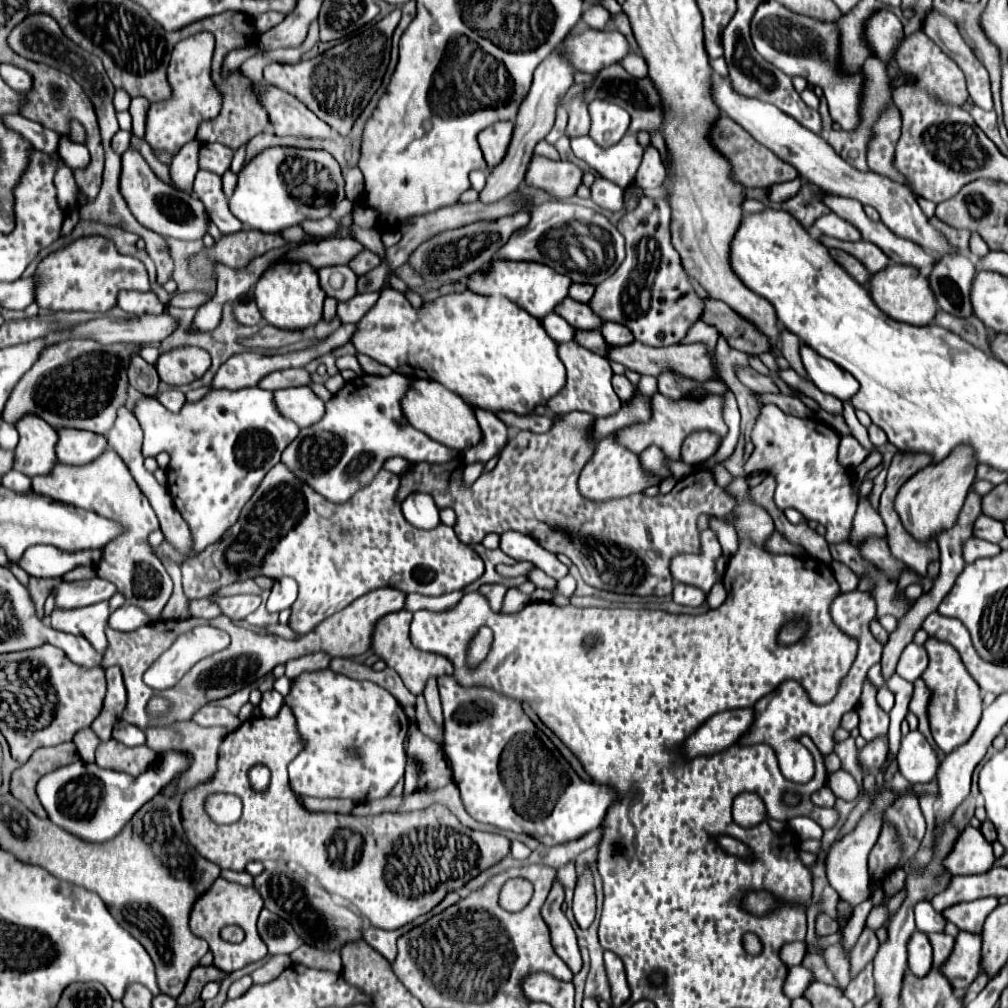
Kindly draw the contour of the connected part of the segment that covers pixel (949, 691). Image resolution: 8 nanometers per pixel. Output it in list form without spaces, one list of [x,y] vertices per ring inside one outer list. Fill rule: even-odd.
[[[929,637],[925,649],[929,653],[929,667],[923,673],[923,681],[927,681],[931,689],[935,689],[935,701],[931,701],[931,733],[937,747],[945,755],[949,755],[953,749],[961,747],[965,741],[971,739],[973,731],[981,721],[981,689],[967,673],[965,665],[959,661],[959,653],[951,649],[951,645],[943,645],[943,641],[935,641]]]

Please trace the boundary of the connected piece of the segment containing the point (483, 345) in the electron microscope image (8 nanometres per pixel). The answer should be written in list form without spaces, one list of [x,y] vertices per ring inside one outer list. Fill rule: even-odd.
[[[387,287],[381,291],[375,307],[361,321],[363,325],[359,325],[355,341],[351,341],[359,353],[389,365],[397,373],[435,379],[447,389],[459,393],[469,405],[525,415],[537,405],[545,405],[565,385],[565,365],[557,355],[557,343],[551,341],[539,319],[531,317],[523,307],[507,297],[483,297],[473,291],[449,293],[433,303],[425,303],[421,311],[415,311],[399,291]]]

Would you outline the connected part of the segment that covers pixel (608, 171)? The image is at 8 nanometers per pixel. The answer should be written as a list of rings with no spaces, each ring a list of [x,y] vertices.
[[[629,133],[607,149],[599,147],[589,135],[571,137],[571,149],[575,157],[583,159],[589,167],[601,173],[603,179],[609,179],[623,189],[635,181],[635,173],[645,153],[645,147],[637,141],[635,135]]]

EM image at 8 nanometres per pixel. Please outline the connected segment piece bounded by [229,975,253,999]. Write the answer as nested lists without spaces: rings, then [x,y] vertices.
[[[247,975],[247,977],[241,977],[239,981],[235,981],[233,985],[231,985],[231,989],[229,989],[229,999],[235,999],[235,997],[241,997],[249,987],[253,985],[253,981],[251,981],[251,977]]]

